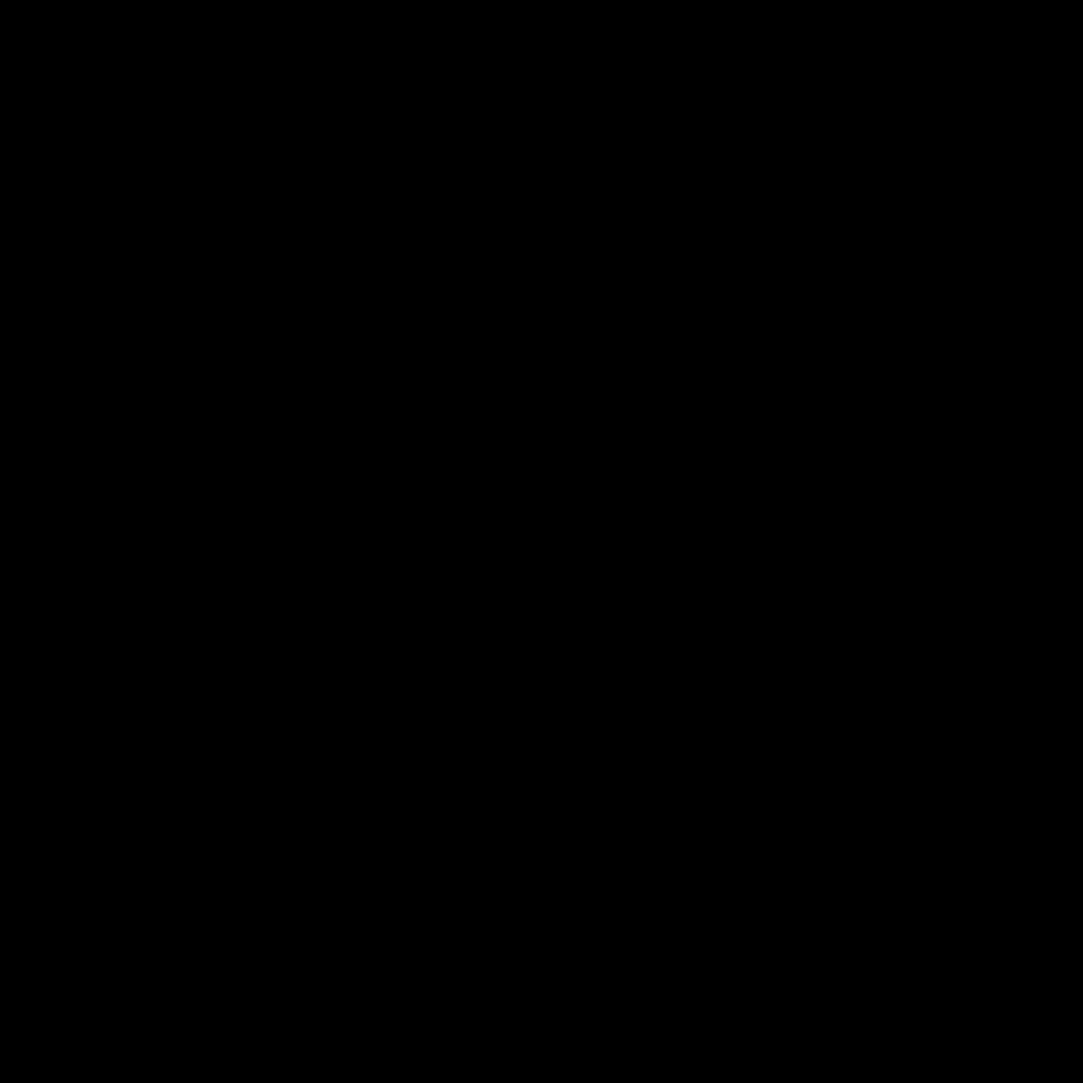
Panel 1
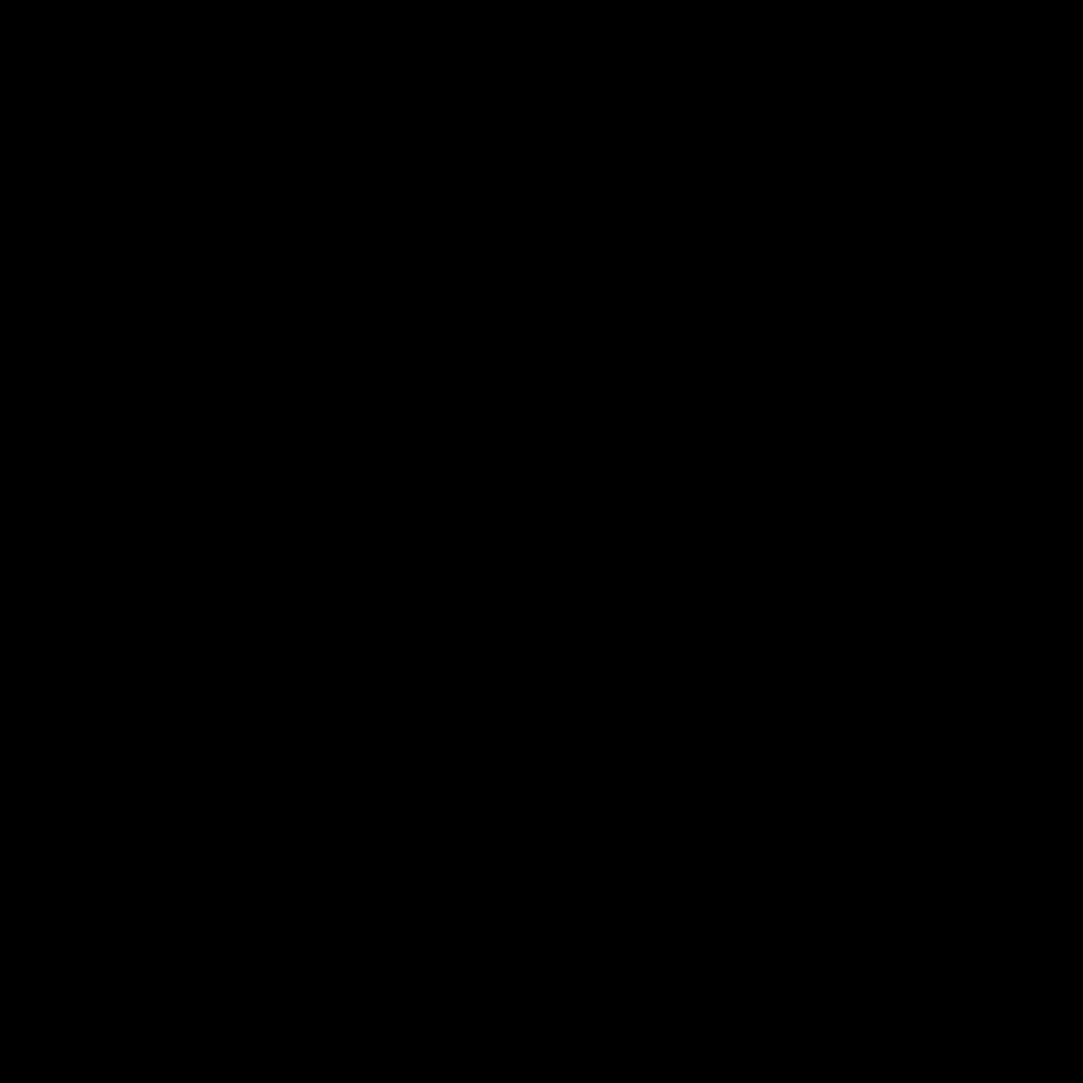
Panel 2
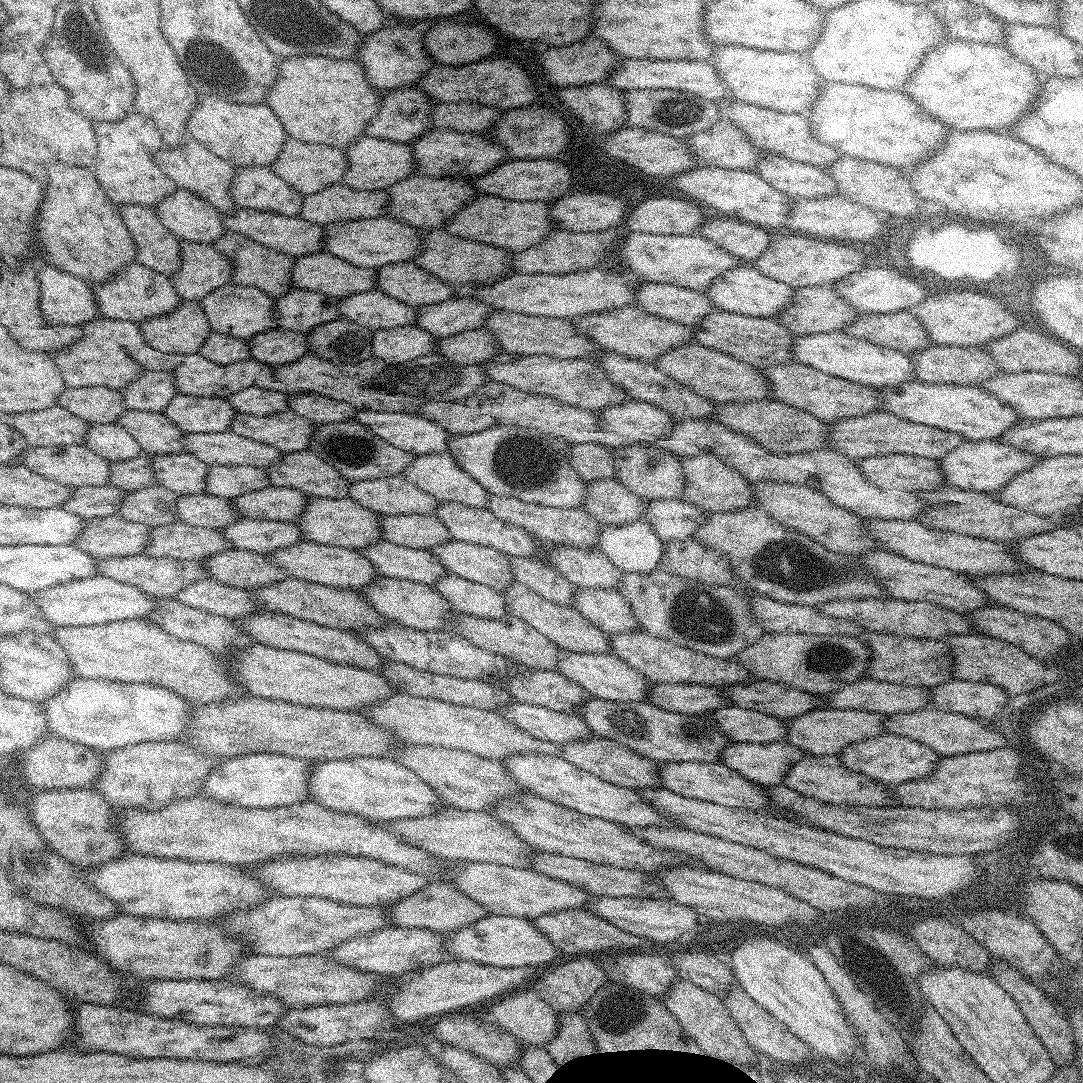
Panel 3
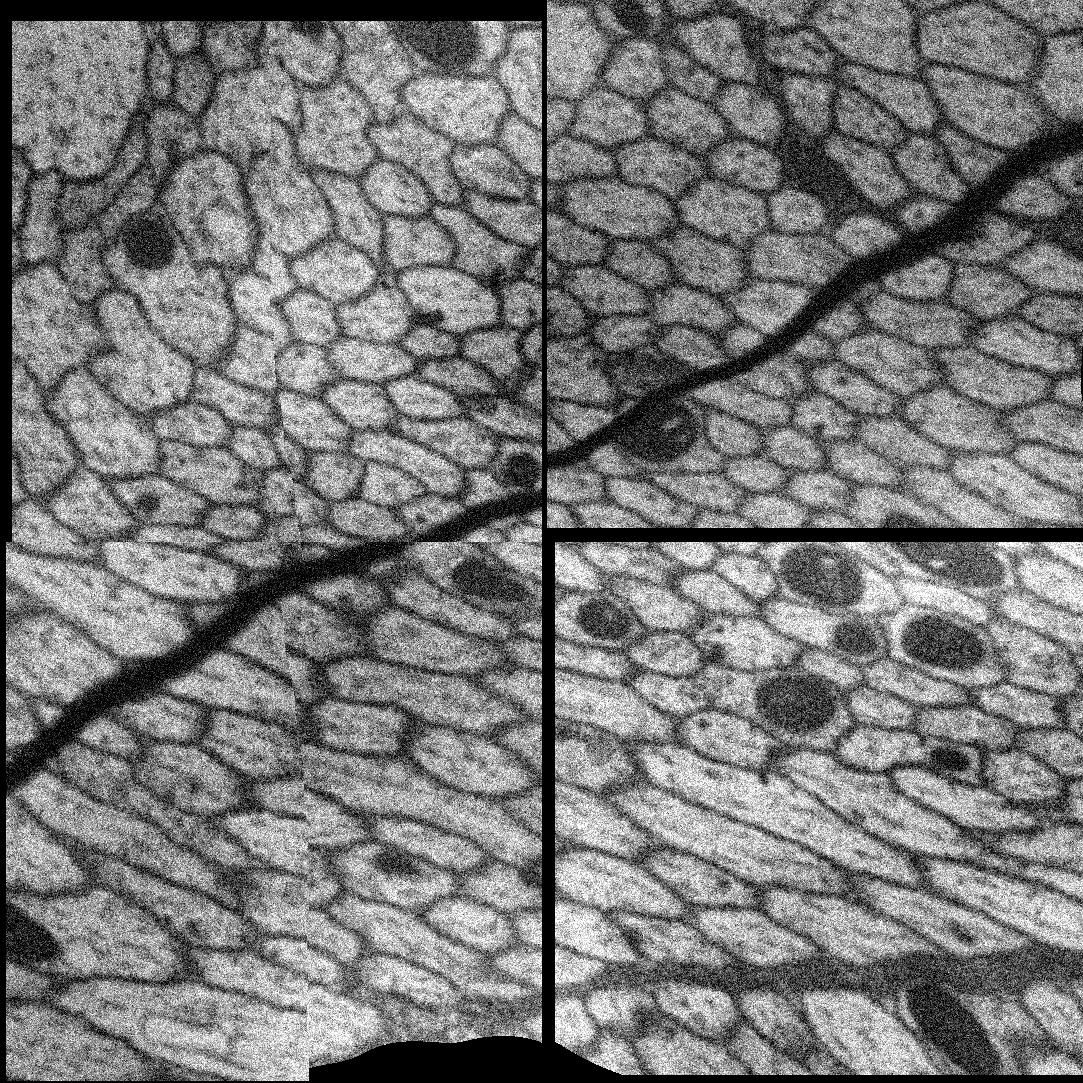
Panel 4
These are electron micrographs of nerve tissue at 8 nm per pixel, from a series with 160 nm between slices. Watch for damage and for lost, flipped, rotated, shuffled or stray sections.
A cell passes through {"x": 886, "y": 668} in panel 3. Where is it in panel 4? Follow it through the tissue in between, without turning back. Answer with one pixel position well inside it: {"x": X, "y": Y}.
{"x": 1032, "y": 661}

